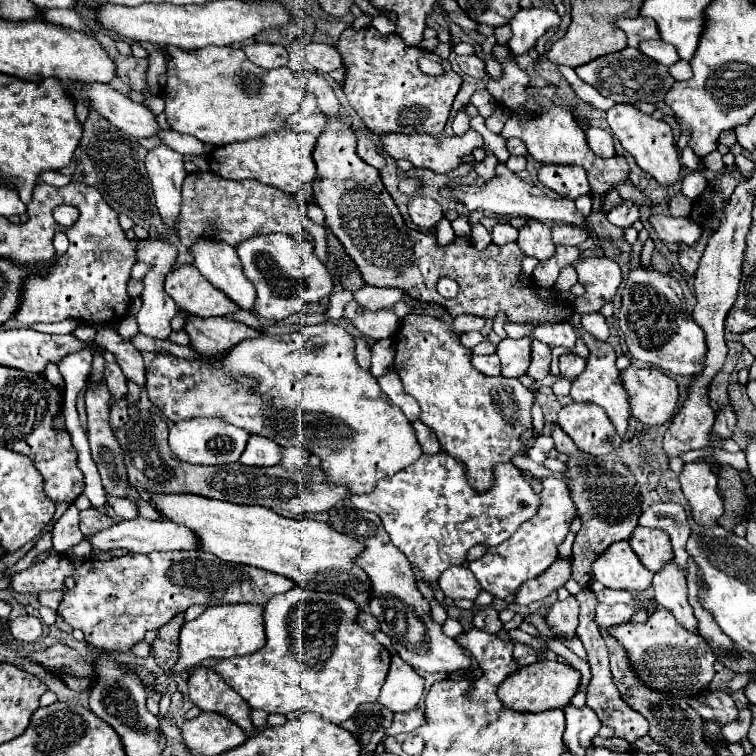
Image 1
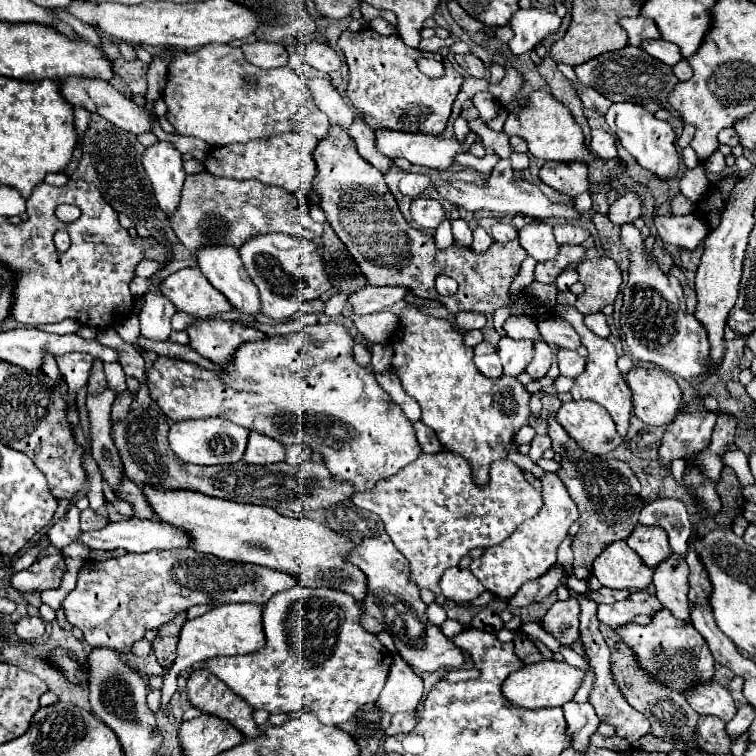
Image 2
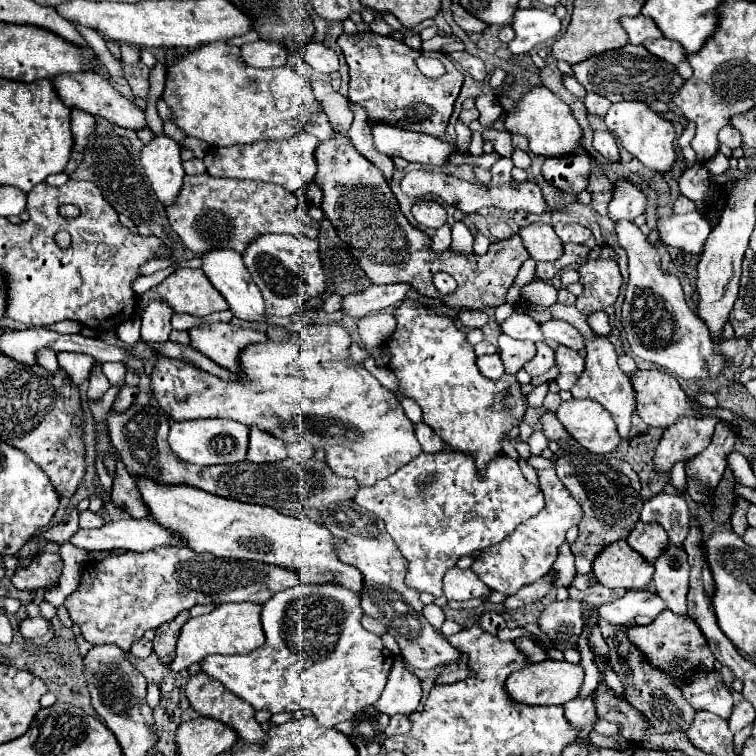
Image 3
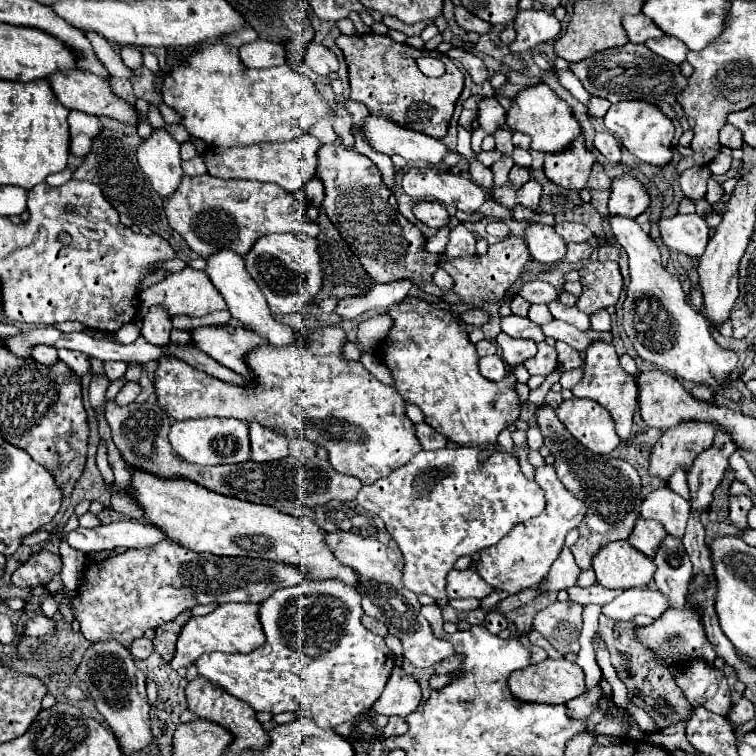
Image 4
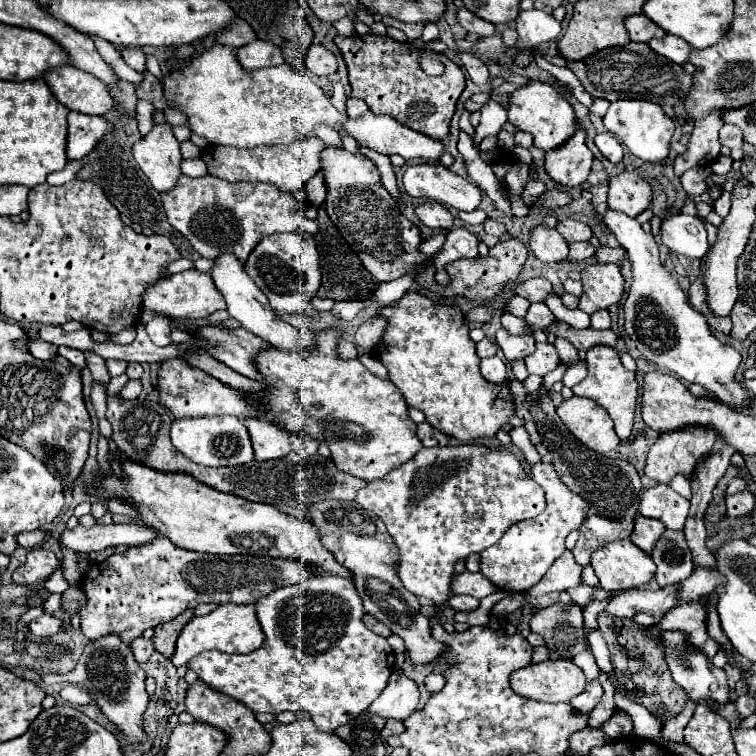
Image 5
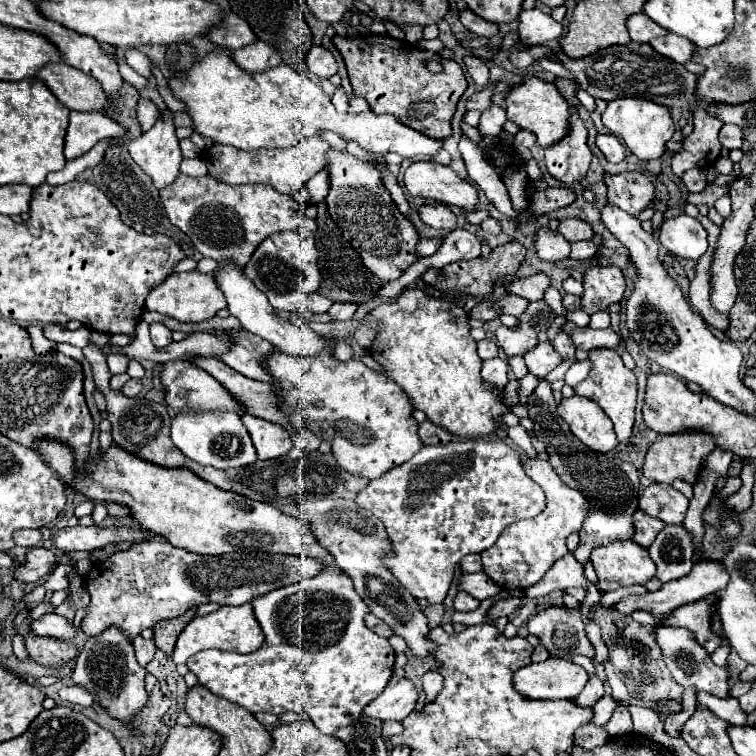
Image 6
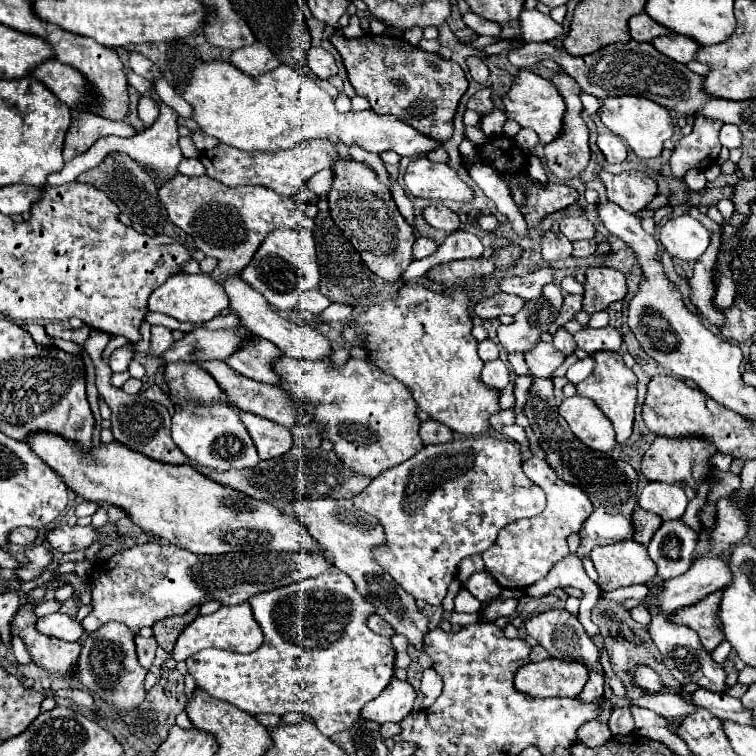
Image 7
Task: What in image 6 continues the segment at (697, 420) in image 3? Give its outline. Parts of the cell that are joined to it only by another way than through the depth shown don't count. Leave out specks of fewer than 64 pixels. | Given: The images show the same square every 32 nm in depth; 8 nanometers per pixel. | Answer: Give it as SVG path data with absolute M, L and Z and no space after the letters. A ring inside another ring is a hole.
M688 430L688 432L678 432L678 434L660 434L644 458L642 474L654 482L664 482L664 484L670 484L674 478L682 478L682 480L694 484L698 478L698 472L700 472L700 464L704 462L708 452L714 450L714 446L716 446L714 436L710 436L702 430Z

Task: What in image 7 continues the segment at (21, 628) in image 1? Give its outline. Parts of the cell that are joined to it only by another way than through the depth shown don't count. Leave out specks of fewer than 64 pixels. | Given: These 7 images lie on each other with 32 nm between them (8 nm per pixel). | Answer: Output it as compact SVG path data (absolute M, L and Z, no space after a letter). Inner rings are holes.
M60 612L50 614L50 616L42 616L36 622L36 628L40 634L54 636L54 638L60 638L66 642L76 642L84 634L80 622L76 622L74 618L70 618L66 614L60 614Z

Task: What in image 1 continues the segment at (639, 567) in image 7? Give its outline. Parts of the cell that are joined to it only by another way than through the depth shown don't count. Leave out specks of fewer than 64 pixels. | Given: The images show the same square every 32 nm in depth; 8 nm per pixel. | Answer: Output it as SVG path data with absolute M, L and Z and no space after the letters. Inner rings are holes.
M616 542L606 548L592 564L594 580L614 590L644 592L652 586L652 572L648 572L638 556L632 552L630 542Z

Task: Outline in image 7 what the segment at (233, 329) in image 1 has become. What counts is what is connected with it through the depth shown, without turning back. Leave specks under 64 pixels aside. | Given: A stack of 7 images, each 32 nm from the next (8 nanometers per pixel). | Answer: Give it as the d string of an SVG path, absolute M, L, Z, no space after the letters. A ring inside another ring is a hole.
M252 336L252 340L248 340L240 352L232 352L232 356L224 362L242 376L266 384L278 384L278 376L272 370L272 362L278 356L282 356L282 352L272 342Z

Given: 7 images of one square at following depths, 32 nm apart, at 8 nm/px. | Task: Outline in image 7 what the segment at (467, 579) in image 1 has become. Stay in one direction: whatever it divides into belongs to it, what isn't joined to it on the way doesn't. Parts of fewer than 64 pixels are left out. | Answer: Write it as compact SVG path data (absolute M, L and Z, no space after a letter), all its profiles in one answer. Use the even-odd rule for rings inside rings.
M476 572L476 574L472 574L472 576L466 580L464 588L466 588L474 598L478 598L480 602L494 600L494 598L498 598L500 592L502 592L500 584L496 584L496 580L492 580L492 576L488 576L488 572Z

